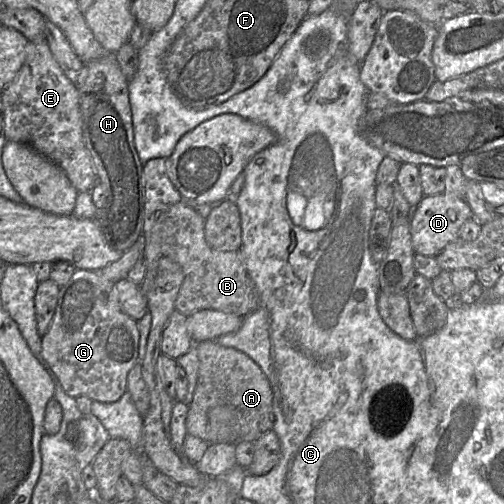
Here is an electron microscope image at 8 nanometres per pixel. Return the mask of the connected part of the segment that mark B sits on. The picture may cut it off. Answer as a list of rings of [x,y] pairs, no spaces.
[[[186,201],[173,205],[166,214],[162,224],[161,250],[163,256],[178,263],[184,279],[175,301],[175,310],[186,316],[205,309],[220,310],[240,317],[256,311],[260,305],[257,288],[248,274],[240,251],[219,251],[209,246],[205,238],[205,218]]]

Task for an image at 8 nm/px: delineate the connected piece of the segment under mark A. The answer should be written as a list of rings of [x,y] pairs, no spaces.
[[[217,340],[195,342],[199,358],[198,379],[186,418],[187,434],[208,444],[255,442],[274,424],[273,391],[260,367],[245,353],[224,347]]]

